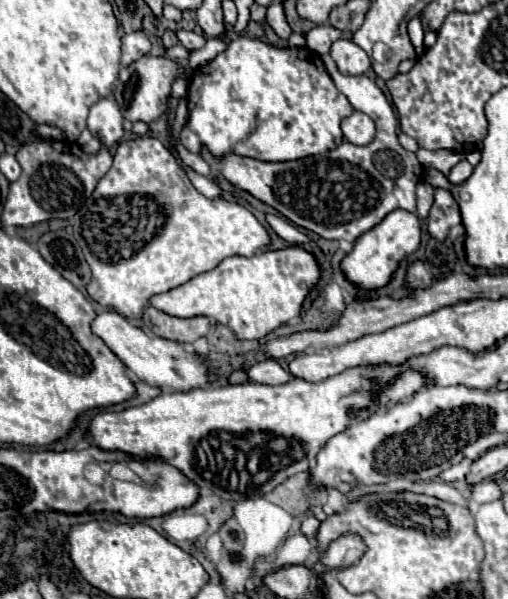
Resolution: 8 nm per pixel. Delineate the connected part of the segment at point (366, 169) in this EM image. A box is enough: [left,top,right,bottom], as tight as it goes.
[200,54,424,242]

